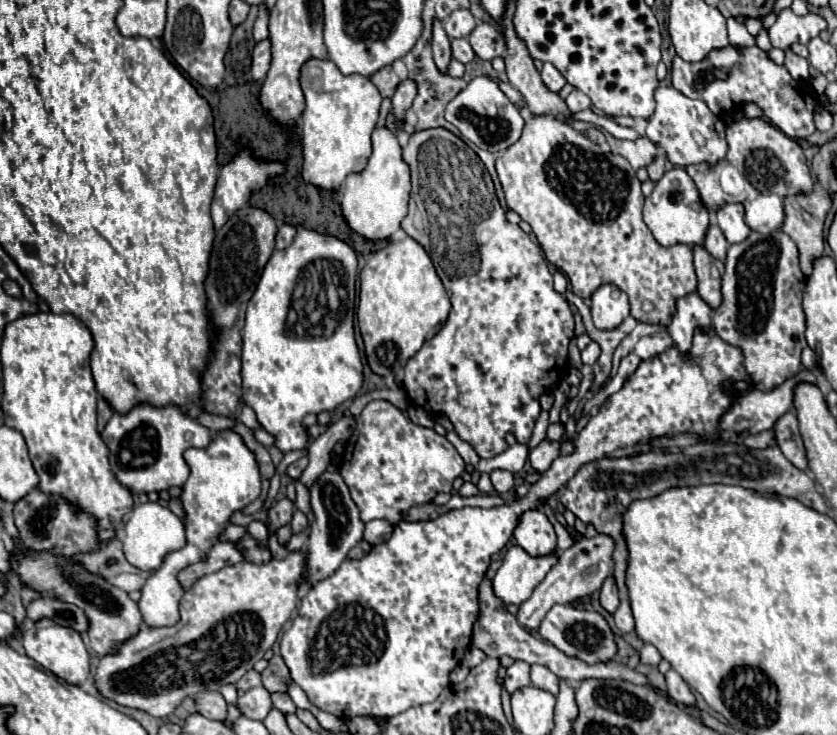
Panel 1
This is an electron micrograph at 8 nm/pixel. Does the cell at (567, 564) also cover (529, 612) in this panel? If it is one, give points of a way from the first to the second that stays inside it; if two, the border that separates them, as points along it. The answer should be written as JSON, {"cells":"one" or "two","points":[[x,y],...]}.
{"cells":"one","points":[[537,595]]}

